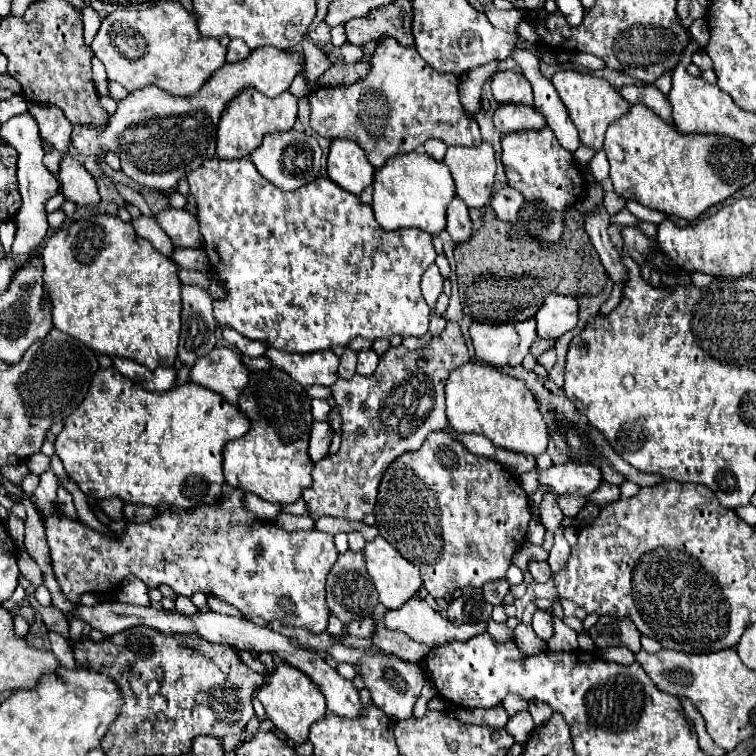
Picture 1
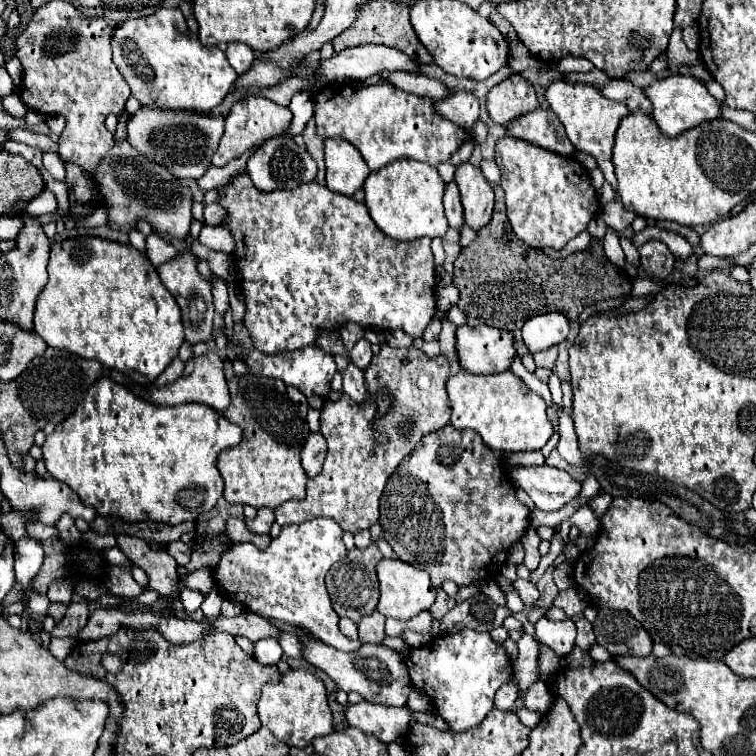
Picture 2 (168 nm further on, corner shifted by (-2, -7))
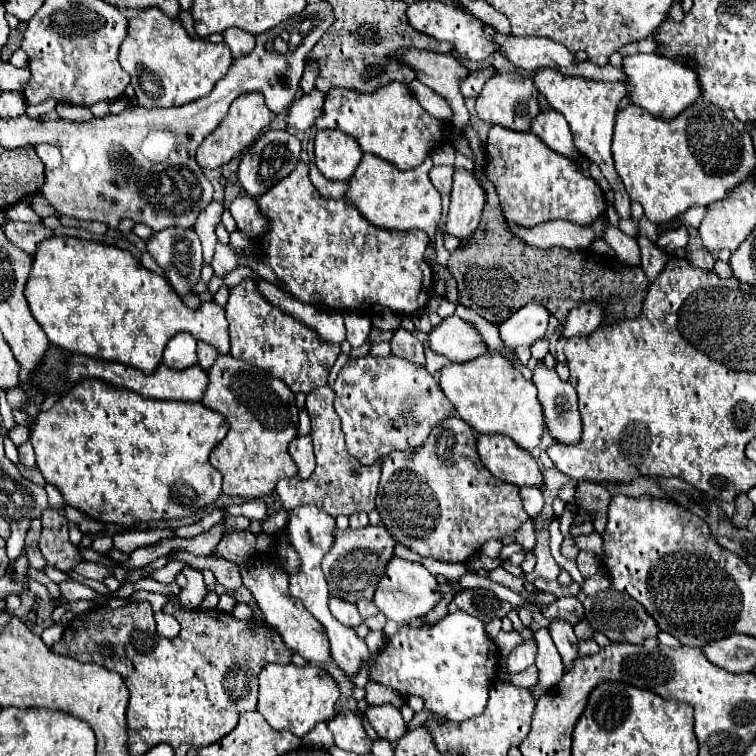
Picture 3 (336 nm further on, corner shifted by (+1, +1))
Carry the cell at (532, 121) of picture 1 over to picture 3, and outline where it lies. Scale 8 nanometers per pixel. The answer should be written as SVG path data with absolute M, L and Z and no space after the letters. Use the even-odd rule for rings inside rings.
M554 109L546 111L546 113L540 113L536 117L536 121L532 123L532 131L556 153L564 155L564 157L570 157L570 159L576 159L578 157L578 151L574 147L574 141L572 141L572 133L570 133L570 127L568 127L568 121L556 113Z

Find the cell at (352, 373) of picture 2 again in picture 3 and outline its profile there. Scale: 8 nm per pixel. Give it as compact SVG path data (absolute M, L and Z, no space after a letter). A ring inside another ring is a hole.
M394 355L350 359L336 377L334 393L334 411L342 421L346 449L360 465L372 465L392 451L420 447L440 421L456 415L452 403L424 367Z

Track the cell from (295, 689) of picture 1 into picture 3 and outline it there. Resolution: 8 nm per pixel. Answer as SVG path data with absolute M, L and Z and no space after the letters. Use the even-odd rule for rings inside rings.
M268 663L260 675L260 697L258 711L266 717L272 729L282 731L288 729L298 737L304 737L308 731L316 727L320 721L330 721L334 717L334 705L340 697L340 687L334 677L318 663L310 663L306 667L296 665L278 665Z

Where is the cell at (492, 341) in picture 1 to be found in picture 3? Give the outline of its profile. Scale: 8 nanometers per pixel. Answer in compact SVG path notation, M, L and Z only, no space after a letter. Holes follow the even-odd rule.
M456 315L442 319L440 325L428 331L428 347L454 363L472 361L486 353L480 333Z

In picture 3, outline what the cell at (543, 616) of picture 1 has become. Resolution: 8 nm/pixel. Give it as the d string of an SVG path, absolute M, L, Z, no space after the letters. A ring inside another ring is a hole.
M554 619L550 621L550 635L558 647L558 653L562 655L562 663L564 663L564 673L568 673L578 657L578 639L574 635L574 629L568 621L564 619Z

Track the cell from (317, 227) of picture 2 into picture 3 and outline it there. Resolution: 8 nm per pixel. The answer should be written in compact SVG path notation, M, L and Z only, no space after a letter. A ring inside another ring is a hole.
M298 163L288 177L274 185L264 197L258 197L258 205L272 221L270 231L258 241L262 249L262 261L274 269L278 279L284 281L284 289L298 301L324 305L336 311L354 309L364 315L376 315L384 309L412 315L424 309L428 303L432 295L432 269L424 259L424 251L430 241L424 231L386 231L374 227L358 215L356 207L346 205L344 199L322 197L308 179L306 163Z

